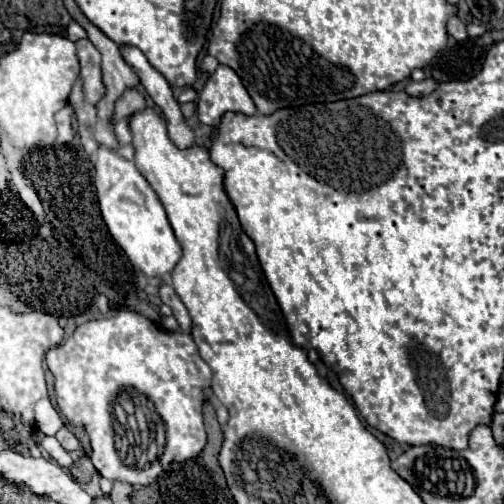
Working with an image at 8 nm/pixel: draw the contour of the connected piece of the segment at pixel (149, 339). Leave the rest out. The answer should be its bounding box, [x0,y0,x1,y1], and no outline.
[47,310,211,488]

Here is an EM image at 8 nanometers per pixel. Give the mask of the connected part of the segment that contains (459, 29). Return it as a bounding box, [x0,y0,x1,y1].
[447,16,467,42]

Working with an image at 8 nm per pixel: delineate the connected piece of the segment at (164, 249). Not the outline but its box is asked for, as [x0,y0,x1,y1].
[95,146,181,276]

